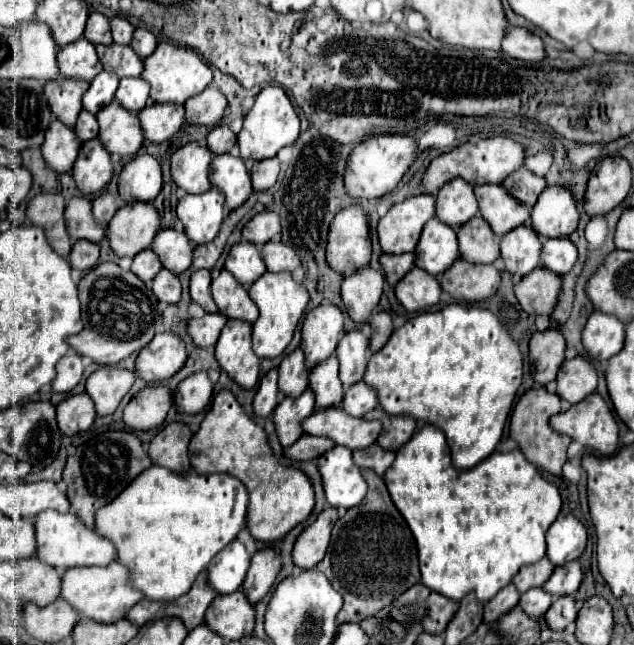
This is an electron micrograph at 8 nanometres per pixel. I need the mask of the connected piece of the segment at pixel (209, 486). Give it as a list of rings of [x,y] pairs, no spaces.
[[[151,466],[135,478],[109,506],[97,510],[95,530],[107,536],[117,548],[117,560],[131,570],[133,584],[145,594],[149,600],[177,600],[181,594],[187,594],[199,576],[213,560],[217,552],[221,552],[239,530],[245,526],[249,506],[249,492],[229,474],[177,474],[163,466]]]

